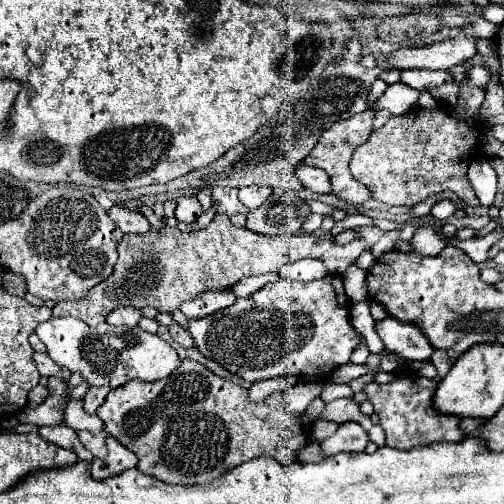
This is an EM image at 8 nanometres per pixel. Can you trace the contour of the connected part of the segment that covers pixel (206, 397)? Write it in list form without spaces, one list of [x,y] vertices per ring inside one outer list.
[[[183,359],[181,369],[161,381],[129,381],[127,385],[121,385],[121,389],[113,389],[105,403],[97,409],[97,417],[103,421],[105,431],[111,437],[137,455],[139,471],[173,485],[209,483],[215,477],[221,477],[225,471],[231,471],[237,465],[261,455],[273,457],[283,465],[295,463],[299,449],[309,439],[301,415],[281,409],[275,393],[261,403],[253,403],[247,397],[247,389],[213,375],[209,369],[189,359]]]

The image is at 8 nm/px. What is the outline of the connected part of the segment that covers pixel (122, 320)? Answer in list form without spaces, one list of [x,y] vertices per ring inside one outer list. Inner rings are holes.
[[[117,307],[113,309],[113,313],[109,313],[107,323],[109,325],[127,325],[127,327],[135,327],[139,323],[139,319],[143,317],[143,311],[137,307]]]

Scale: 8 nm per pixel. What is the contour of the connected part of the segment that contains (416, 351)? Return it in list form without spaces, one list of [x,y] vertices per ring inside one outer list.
[[[385,317],[375,321],[375,331],[385,343],[385,349],[397,353],[407,361],[425,361],[433,355],[433,345],[425,339],[425,333],[417,329],[413,323],[395,321],[395,317]]]

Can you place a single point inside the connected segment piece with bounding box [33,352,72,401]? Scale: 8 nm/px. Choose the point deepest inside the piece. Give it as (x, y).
(46, 366)

